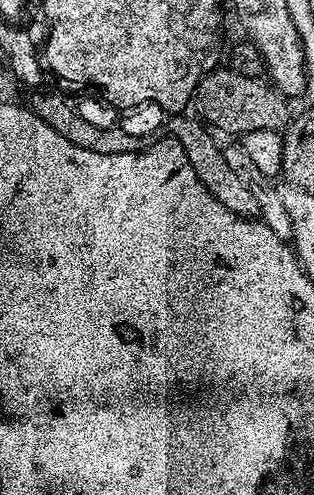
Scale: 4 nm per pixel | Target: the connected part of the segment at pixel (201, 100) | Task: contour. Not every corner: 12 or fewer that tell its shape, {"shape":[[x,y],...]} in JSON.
{"shape":[[231,66],[195,88],[216,133],[282,129],[288,101]]}

